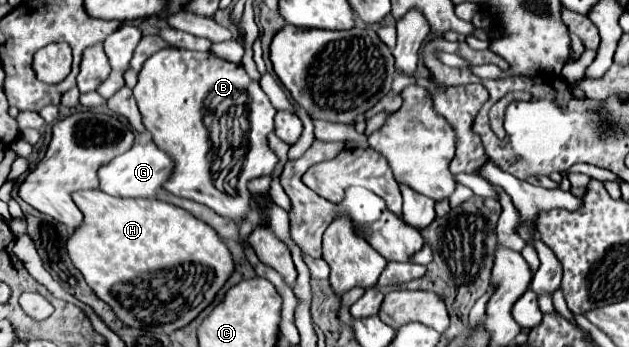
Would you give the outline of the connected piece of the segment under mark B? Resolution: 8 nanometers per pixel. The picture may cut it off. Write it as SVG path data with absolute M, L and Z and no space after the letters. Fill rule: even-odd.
M168 47L160 53L154 53L144 63L142 71L138 73L134 97L142 113L146 131L152 135L152 141L160 149L164 149L174 161L172 173L164 183L164 189L176 197L202 203L232 221L246 219L252 213L246 183L252 177L270 175L276 165L276 155L266 143L268 133L274 129L276 109L272 107L262 87L246 75L244 67L224 61L210 51L200 53Z

